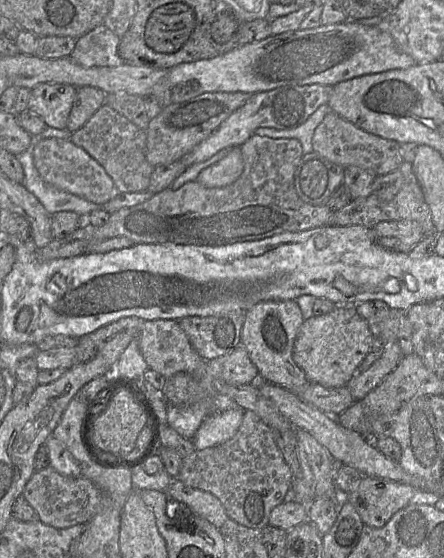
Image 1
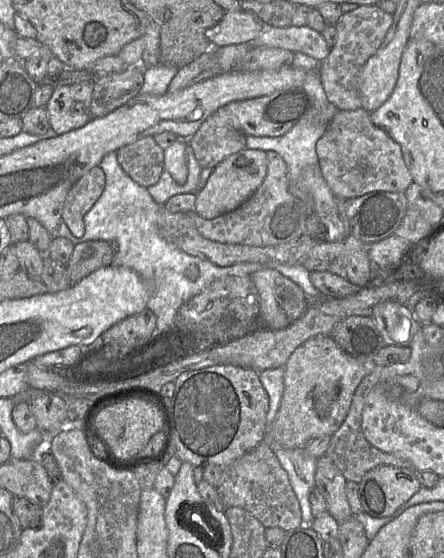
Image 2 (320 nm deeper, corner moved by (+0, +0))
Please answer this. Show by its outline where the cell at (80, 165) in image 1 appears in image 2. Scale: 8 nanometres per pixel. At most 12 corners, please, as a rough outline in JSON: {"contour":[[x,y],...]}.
{"contour":[[93,167],[69,190],[62,221],[78,238],[84,216],[105,187],[105,174]]}

